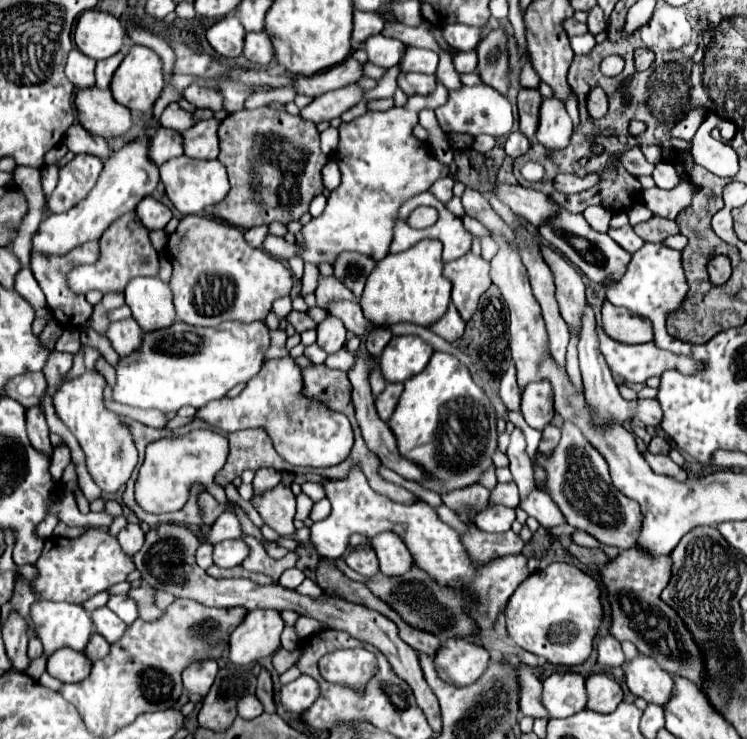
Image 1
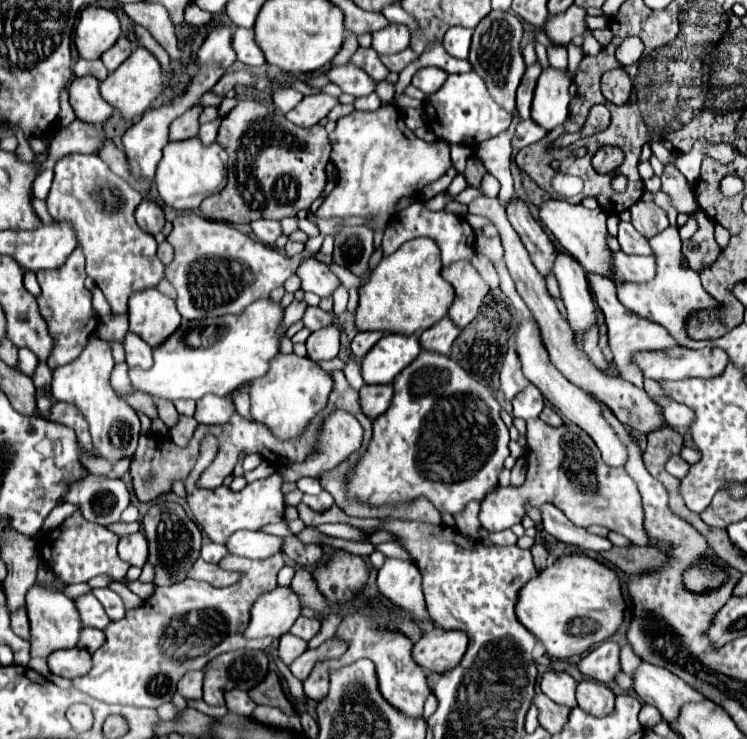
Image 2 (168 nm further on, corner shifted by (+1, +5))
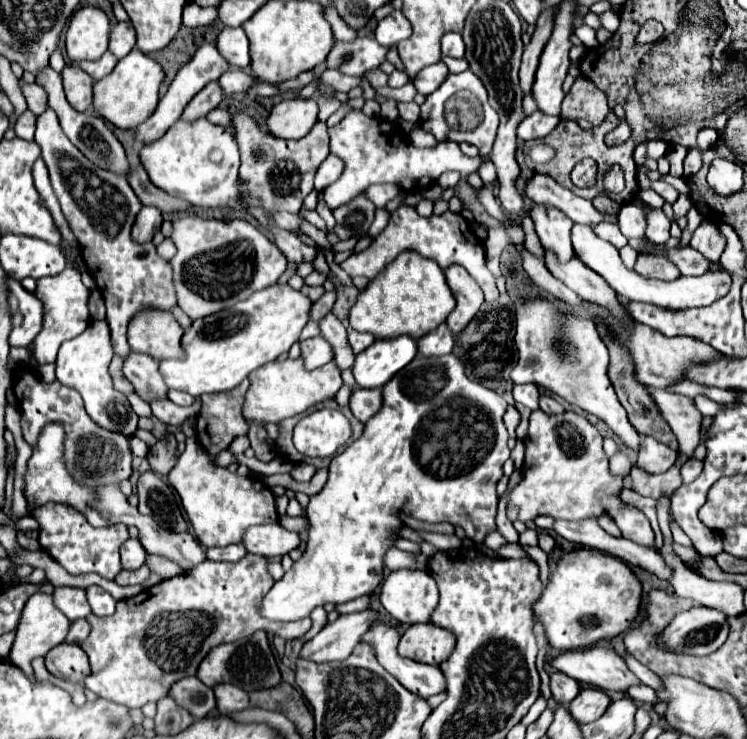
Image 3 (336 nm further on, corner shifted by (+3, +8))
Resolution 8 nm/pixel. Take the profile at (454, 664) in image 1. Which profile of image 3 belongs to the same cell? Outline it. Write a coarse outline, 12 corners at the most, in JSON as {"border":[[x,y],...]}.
{"border":[[431,622],[409,626],[401,656],[435,666],[455,648],[453,634]]}

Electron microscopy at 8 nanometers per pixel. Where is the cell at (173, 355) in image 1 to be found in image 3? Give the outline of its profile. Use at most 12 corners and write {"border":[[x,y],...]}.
{"border":[[273,284],[195,320],[159,362],[191,396],[233,390],[299,342],[313,300]]}

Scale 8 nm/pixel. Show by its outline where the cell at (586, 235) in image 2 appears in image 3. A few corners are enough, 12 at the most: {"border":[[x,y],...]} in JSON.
{"border":[[589,226],[571,230],[577,258],[629,300],[669,310],[709,306],[729,292],[727,272],[671,282],[629,272]]}

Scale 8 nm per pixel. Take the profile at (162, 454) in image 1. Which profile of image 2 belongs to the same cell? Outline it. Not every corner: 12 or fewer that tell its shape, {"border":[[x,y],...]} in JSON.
{"border":[[203,437],[187,503],[205,535],[225,543],[239,529],[285,519],[285,479],[273,473],[231,493],[199,475],[219,443]]}

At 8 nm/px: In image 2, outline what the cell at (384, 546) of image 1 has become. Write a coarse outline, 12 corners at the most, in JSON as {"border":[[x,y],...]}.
{"border":[[387,557],[379,591],[411,617],[427,619],[421,573]]}

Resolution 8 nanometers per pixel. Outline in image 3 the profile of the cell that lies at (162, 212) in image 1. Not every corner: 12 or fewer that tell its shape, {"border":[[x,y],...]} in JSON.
{"border":[[143,206],[131,230],[137,244],[153,240],[161,228],[161,212]]}

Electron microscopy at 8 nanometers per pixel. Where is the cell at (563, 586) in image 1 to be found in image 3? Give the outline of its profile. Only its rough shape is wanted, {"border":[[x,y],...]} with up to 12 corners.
{"border":[[599,550],[565,554],[535,618],[557,650],[625,632],[641,582]]}

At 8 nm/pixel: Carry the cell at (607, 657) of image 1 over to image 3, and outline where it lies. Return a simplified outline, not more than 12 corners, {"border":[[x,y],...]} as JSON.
{"border":[[601,646],[563,652],[551,664],[601,690],[641,684]]}

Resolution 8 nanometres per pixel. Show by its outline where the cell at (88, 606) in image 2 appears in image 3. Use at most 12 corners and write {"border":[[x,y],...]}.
{"border":[[83,588],[53,590],[53,604],[69,620],[91,614]]}

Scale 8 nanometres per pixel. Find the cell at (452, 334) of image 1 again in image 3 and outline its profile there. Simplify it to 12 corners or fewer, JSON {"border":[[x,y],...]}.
{"border":[[447,324],[417,340],[423,356],[445,356],[453,350]]}

